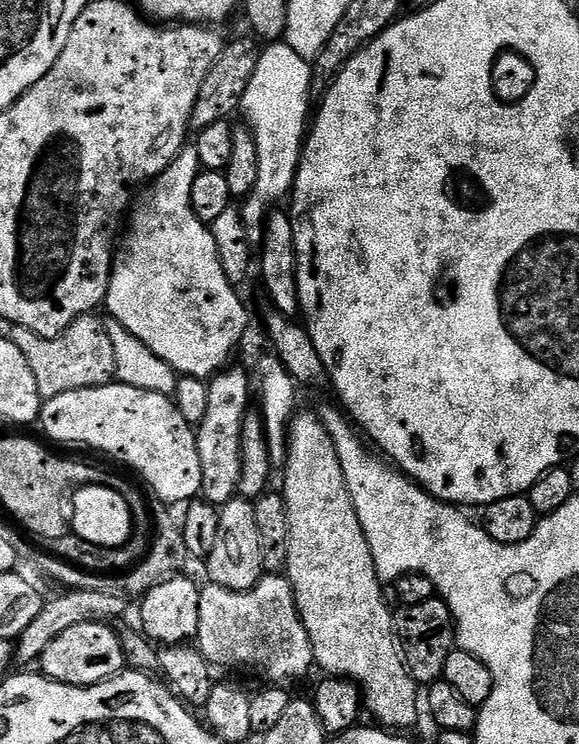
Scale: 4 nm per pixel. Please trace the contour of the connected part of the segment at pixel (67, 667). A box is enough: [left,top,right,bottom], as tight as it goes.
[38,623,126,688]

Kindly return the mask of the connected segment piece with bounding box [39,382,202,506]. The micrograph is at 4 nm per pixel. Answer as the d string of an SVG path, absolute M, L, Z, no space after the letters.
M119 382L103 384L97 388L70 390L66 394L58 394L58 398L43 401L39 423L44 424L45 434L60 444L85 444L108 456L117 456L156 491L155 499L163 500L169 506L184 506L200 496L202 466L198 462L196 434L193 425L182 418L175 403L167 396L154 394L150 390L138 390Z

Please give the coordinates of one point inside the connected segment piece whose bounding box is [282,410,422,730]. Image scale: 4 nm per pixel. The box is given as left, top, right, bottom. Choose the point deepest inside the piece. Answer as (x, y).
(337, 591)

